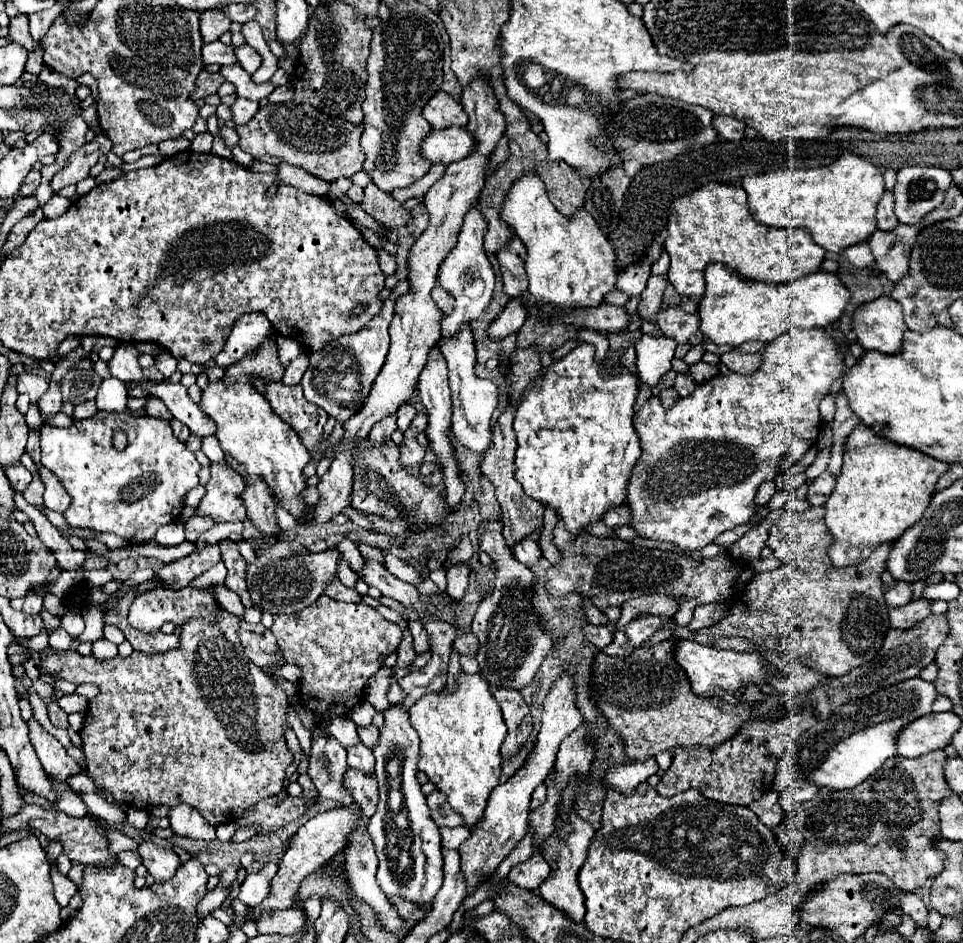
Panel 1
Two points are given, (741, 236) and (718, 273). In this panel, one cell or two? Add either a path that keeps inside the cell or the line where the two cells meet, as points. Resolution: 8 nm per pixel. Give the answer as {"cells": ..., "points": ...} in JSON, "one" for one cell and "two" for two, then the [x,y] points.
{"cells":"two","points":[[702,296],[705,292],[705,271],[710,264],[725,264],[732,271],[732,274],[735,274],[738,278],[742,277],[742,280],[747,280]]}

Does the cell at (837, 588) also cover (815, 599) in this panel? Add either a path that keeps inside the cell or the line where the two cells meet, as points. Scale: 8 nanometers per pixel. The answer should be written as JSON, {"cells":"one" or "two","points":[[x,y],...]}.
{"cells":"one","points":[[823,596]]}

